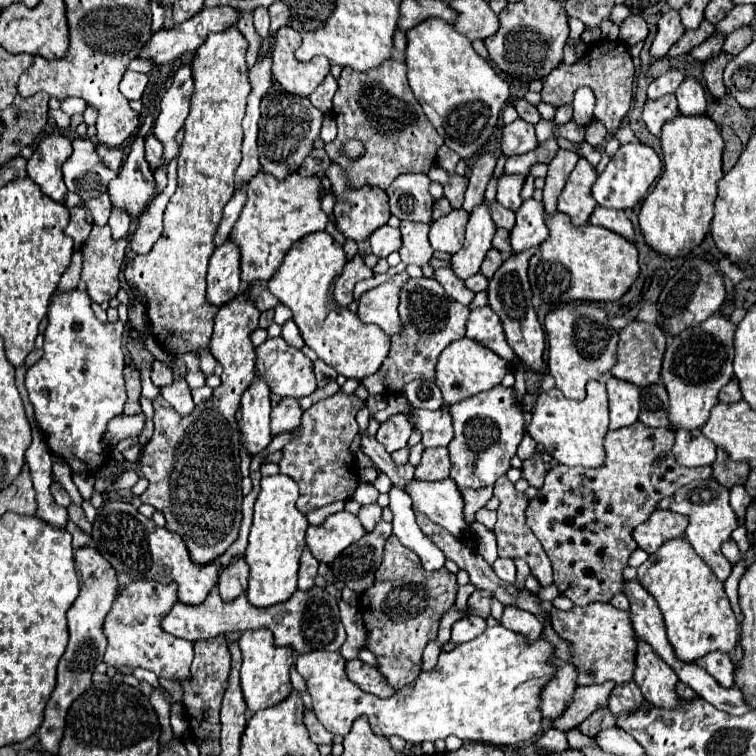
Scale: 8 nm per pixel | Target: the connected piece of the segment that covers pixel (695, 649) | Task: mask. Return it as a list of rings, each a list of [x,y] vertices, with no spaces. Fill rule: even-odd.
[[[685,539],[667,541],[657,553],[649,555],[637,573],[639,583],[655,597],[663,613],[667,639],[675,651],[675,659],[693,663],[711,651],[731,653],[735,649],[737,619],[731,611],[723,583],[715,579],[715,573],[699,555],[695,555]]]

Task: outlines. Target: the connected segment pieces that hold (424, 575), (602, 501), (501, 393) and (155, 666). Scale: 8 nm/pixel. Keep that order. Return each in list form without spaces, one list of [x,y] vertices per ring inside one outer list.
[[[391,535],[387,539],[383,563],[375,573],[375,583],[367,591],[361,593],[361,597],[359,597],[361,607],[357,607],[357,609],[363,615],[363,625],[367,629],[365,647],[377,657],[377,669],[393,689],[401,689],[403,685],[413,683],[417,679],[417,675],[421,673],[423,649],[429,641],[437,639],[441,615],[455,603],[455,595],[457,595],[455,575],[447,573],[447,569],[439,569],[433,573],[425,571],[421,567],[419,557],[411,549],[403,547],[395,535]]]
[[[633,423],[623,429],[609,431],[605,435],[605,463],[597,469],[585,467],[567,467],[557,463],[545,475],[545,485],[537,491],[537,495],[527,505],[527,527],[541,541],[553,565],[553,583],[557,589],[573,601],[573,605],[589,605],[593,601],[609,601],[623,587],[623,569],[627,567],[629,555],[637,549],[631,533],[633,529],[647,521],[655,511],[655,505],[671,497],[679,487],[691,481],[705,481],[711,477],[711,467],[687,469],[677,465],[671,447],[675,441],[675,433],[669,427],[651,429],[643,423]]]
[[[497,385],[489,391],[451,405],[449,413],[453,417],[455,429],[455,437],[449,443],[451,479],[459,489],[481,489],[495,485],[495,481],[511,469],[509,459],[515,455],[517,445],[525,435],[525,413],[523,407],[515,401],[513,389]]]
[[[135,581],[119,591],[107,619],[105,619],[105,635],[107,635],[107,651],[105,663],[121,669],[121,667],[143,667],[153,671],[159,679],[189,679],[189,665],[193,661],[193,643],[187,639],[173,637],[165,633],[159,623],[163,615],[175,605],[177,593],[175,583],[161,585],[155,581]]]

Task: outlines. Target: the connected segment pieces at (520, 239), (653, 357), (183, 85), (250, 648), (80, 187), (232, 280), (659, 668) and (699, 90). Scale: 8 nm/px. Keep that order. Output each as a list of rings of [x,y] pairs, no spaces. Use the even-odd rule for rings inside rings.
[[[535,199],[523,201],[523,205],[519,207],[519,213],[515,213],[515,227],[511,229],[511,235],[509,235],[515,255],[541,245],[547,239],[549,231],[545,227],[543,213],[545,211],[541,201],[535,201]]]
[[[631,321],[625,329],[619,331],[619,343],[617,343],[617,363],[611,367],[611,375],[623,381],[629,381],[637,387],[649,387],[661,377],[661,357],[665,353],[665,335],[663,331],[645,321]]]
[[[181,65],[173,75],[171,87],[165,91],[165,95],[161,99],[161,111],[159,111],[159,117],[153,127],[155,137],[163,143],[163,157],[157,167],[169,165],[179,153],[179,143],[175,141],[175,135],[183,127],[183,123],[189,115],[191,93],[193,93],[191,67]]]
[[[257,629],[257,631],[243,631],[239,637],[239,647],[243,653],[243,665],[241,665],[241,689],[247,703],[249,713],[257,713],[261,709],[273,707],[287,699],[293,691],[289,681],[289,669],[293,665],[293,649],[291,647],[275,647],[273,635],[269,629]]]
[[[73,139],[71,159],[63,163],[63,179],[69,191],[77,193],[81,199],[95,199],[107,191],[107,185],[115,175],[115,171],[103,165],[97,155],[97,145],[91,139]]]
[[[227,239],[209,259],[207,271],[207,301],[221,307],[241,293],[241,269],[239,269],[239,249]]]
[[[637,637],[637,653],[635,653],[635,683],[639,685],[643,697],[657,707],[677,707],[679,697],[675,693],[675,683],[679,681],[675,671],[655,655],[649,643]]]
[[[687,77],[687,79],[679,85],[675,97],[677,97],[677,101],[679,101],[679,111],[681,111],[681,115],[695,117],[695,115],[703,115],[703,113],[705,113],[707,97],[705,97],[703,85],[701,85],[697,79]]]

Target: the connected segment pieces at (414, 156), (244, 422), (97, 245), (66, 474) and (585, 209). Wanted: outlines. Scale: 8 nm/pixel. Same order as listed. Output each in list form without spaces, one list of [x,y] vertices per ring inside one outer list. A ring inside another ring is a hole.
[[[387,59],[377,69],[365,73],[343,67],[331,113],[337,121],[339,133],[335,141],[325,145],[325,151],[331,163],[343,167],[349,187],[353,189],[365,185],[387,189],[397,175],[427,173],[435,165],[437,149],[443,145],[443,139],[423,115],[423,109],[409,89],[405,63],[399,63],[395,59]],[[349,139],[361,139],[367,147],[367,153],[357,161],[345,159],[339,153],[341,145]]]
[[[255,377],[251,387],[243,393],[241,399],[241,447],[251,455],[259,455],[273,439],[271,427],[269,427],[269,413],[271,413],[271,401],[269,401],[269,387],[265,379]]]
[[[93,225],[83,247],[81,279],[87,283],[87,293],[95,303],[109,301],[119,291],[119,271],[125,259],[129,235],[113,241],[111,229]]]
[[[53,455],[53,475],[55,475],[57,481],[65,487],[65,491],[67,491],[69,497],[71,497],[71,501],[77,503],[77,505],[81,505],[83,497],[79,495],[75,483],[71,481],[71,467],[67,467],[65,459],[61,459],[61,457],[57,457],[57,455]]]
[[[581,157],[567,177],[567,183],[557,197],[557,211],[571,217],[573,225],[585,225],[589,221],[589,215],[597,207],[595,199],[591,197],[591,187],[597,179],[595,169],[589,165],[585,157]]]

